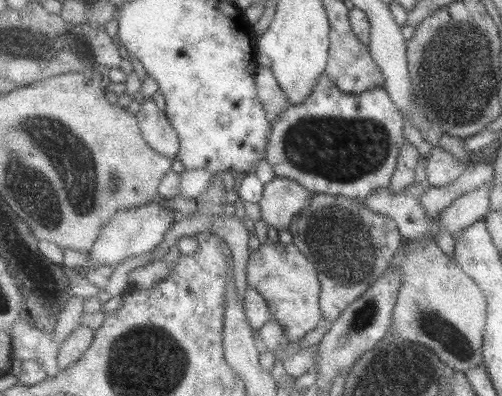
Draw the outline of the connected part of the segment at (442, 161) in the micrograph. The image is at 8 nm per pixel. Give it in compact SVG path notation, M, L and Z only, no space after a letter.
M431 144L430 156L424 163L427 165L427 187L452 184L462 176L468 166L465 161L458 160L438 144Z

